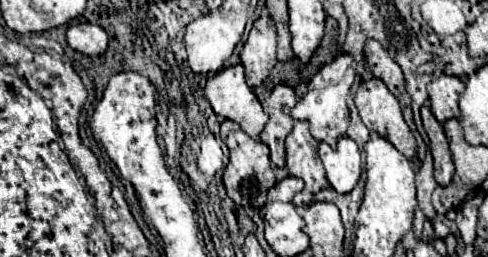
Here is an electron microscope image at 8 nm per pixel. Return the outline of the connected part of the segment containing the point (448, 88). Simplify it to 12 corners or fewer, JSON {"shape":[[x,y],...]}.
{"shape":[[457,77],[427,85],[429,107],[439,123],[459,117],[465,85]]}

